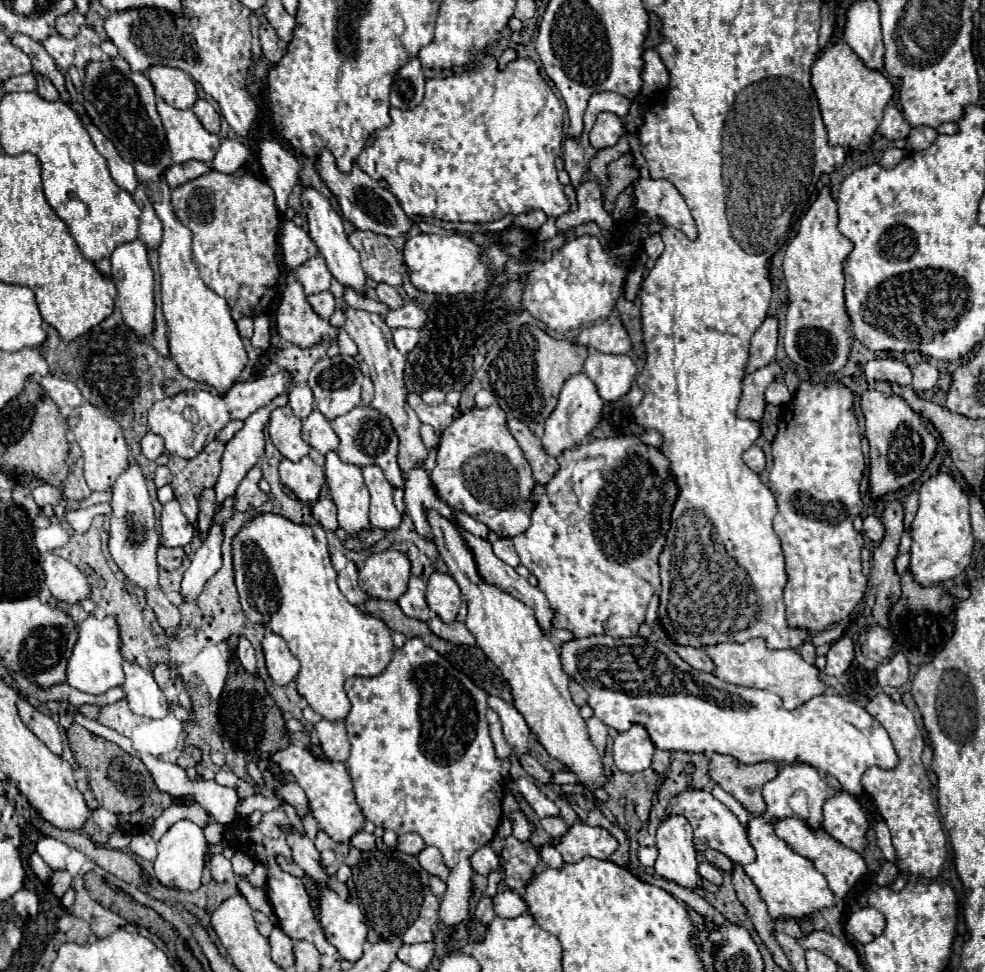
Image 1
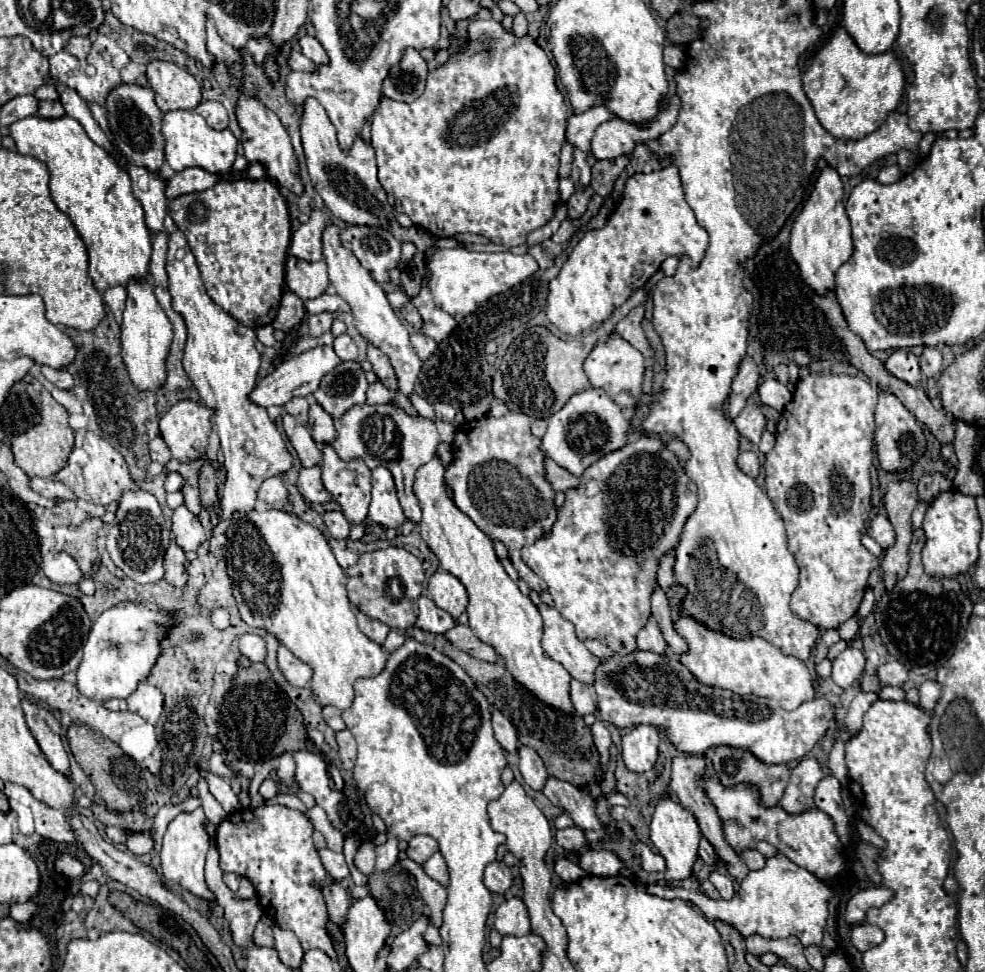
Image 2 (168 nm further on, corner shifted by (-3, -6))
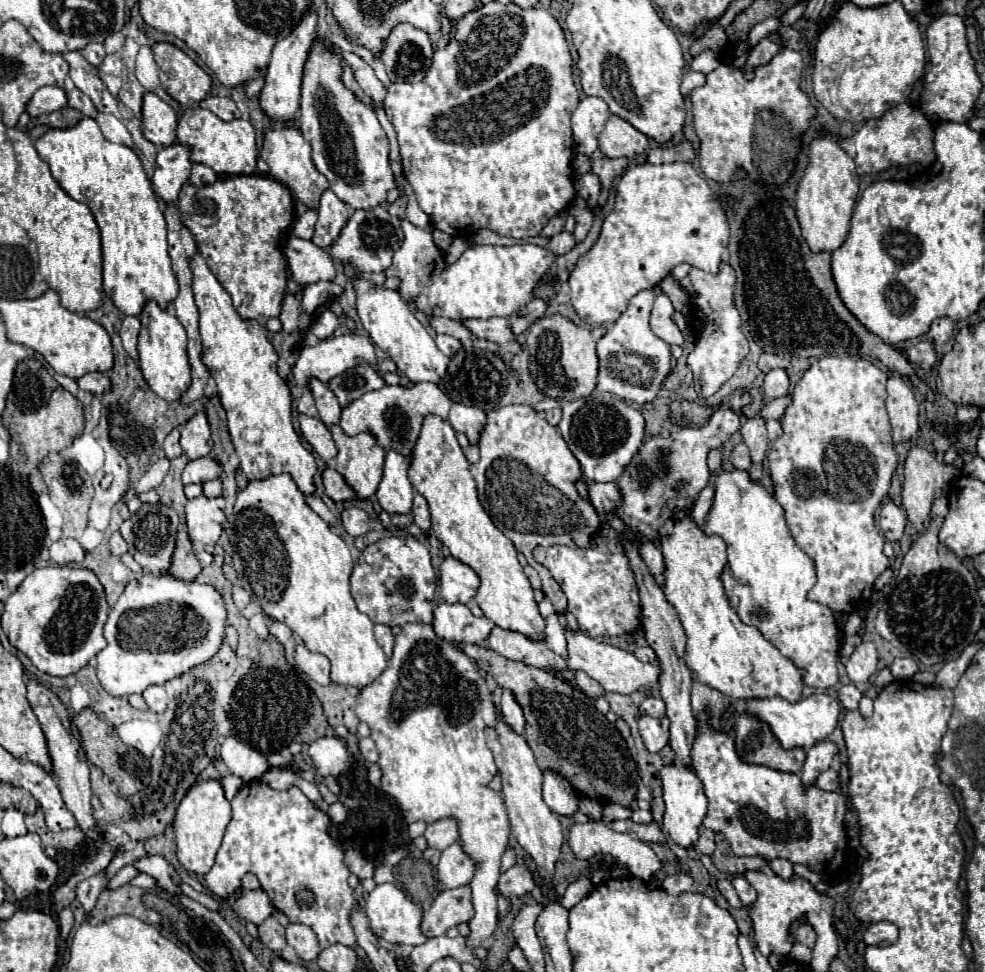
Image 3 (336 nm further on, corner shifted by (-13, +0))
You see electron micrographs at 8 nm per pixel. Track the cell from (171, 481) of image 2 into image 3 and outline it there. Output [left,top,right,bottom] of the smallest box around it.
[183,457,223,485]

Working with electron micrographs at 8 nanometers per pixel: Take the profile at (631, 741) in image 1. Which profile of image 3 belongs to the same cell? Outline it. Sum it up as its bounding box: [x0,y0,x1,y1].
[639,717,669,753]

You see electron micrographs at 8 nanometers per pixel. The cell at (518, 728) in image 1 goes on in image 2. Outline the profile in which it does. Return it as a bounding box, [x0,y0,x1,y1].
[519,747,547,791]

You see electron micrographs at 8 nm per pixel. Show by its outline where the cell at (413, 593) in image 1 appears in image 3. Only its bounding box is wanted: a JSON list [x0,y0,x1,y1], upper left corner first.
[433,601,495,643]

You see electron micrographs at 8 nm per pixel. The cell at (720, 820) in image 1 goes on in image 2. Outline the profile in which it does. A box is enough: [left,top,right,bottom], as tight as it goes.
[741,849,765,871]

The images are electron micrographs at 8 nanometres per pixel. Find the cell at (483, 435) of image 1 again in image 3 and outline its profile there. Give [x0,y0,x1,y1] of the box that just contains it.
[471,405,601,613]

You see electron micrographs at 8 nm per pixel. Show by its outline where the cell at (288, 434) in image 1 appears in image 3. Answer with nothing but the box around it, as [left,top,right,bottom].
[299,415,337,463]

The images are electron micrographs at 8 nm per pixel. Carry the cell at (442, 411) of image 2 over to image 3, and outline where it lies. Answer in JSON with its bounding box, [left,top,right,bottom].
[449,403,485,443]

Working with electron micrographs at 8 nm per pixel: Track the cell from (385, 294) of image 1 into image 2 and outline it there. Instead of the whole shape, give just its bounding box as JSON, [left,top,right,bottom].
[401,303,423,331]

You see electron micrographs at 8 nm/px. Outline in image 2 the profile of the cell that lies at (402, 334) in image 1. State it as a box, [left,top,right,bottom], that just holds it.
[411,333,437,361]

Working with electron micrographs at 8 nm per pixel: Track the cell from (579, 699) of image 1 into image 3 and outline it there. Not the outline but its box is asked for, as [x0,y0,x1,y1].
[575,671,605,699]

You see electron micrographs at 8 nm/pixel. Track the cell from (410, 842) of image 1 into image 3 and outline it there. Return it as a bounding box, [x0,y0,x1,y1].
[425,819,459,851]

